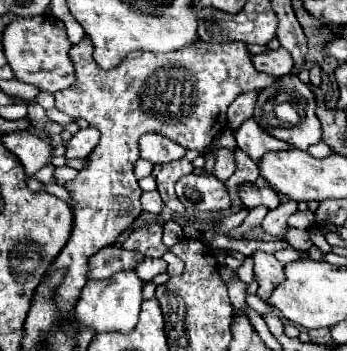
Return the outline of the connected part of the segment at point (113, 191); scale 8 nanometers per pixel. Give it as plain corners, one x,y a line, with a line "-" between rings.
83,37
69,49
75,65
77,81
69,89
55,93
55,107
71,117
83,117
91,127
99,129
101,139
87,157
87,167
69,183
73,195
73,231
57,255
53,267
67,269
57,289
57,309
61,321
73,311
81,289
85,287
87,259
101,247
113,245
117,235
125,231
143,211
133,165
139,159
139,137
147,131
161,133
185,149
205,153
217,133
227,129
227,109
241,95
273,85
273,77
253,69
251,53
245,43
199,43
171,53
135,53
117,69
105,71
93,61
93,43

